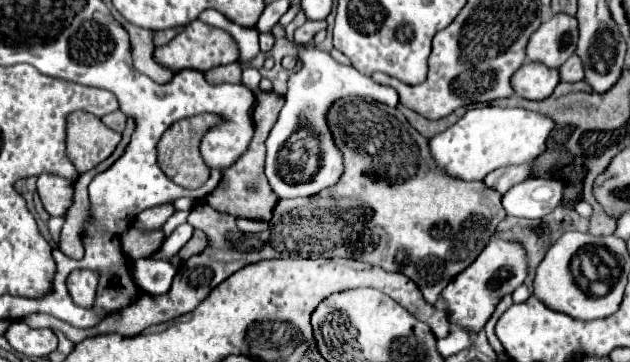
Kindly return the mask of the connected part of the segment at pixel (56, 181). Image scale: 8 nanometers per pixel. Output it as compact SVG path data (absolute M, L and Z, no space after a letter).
M41 174L37 180L37 192L45 210L53 216L61 216L71 206L73 198L73 184L61 176Z

